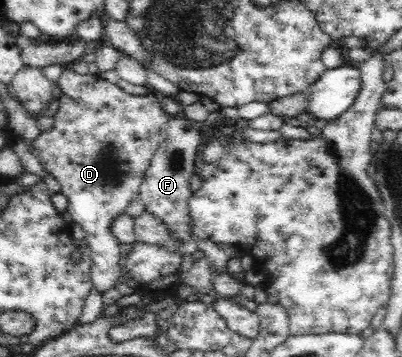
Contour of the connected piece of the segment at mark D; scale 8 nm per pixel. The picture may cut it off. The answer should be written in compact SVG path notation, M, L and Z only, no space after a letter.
M63 68L62 74L54 82L60 95L58 107L51 116L52 127L40 133L34 140L24 140L28 151L38 159L45 173L49 173L60 183L61 194L67 199L67 211L72 221L85 231L85 244L90 250L91 282L98 293L117 289L125 279L120 266L120 242L112 232L116 219L123 217L130 203L139 199L139 189L149 168L155 150L166 139L166 124L170 114L164 111L162 101L154 94L143 96L124 93L116 84L110 84L99 77L80 75L73 69Z

